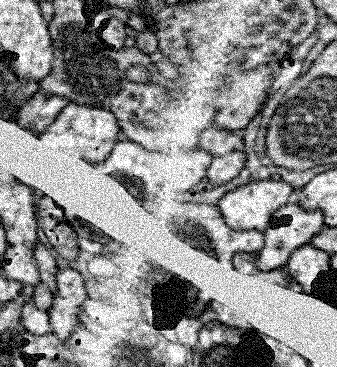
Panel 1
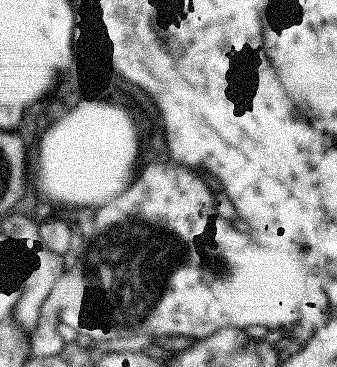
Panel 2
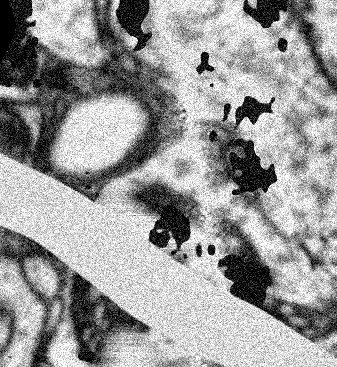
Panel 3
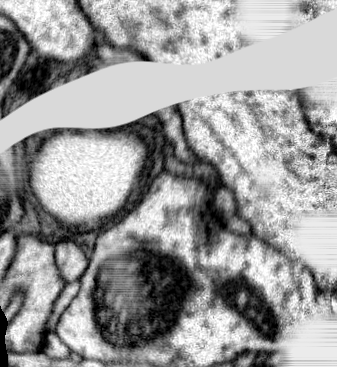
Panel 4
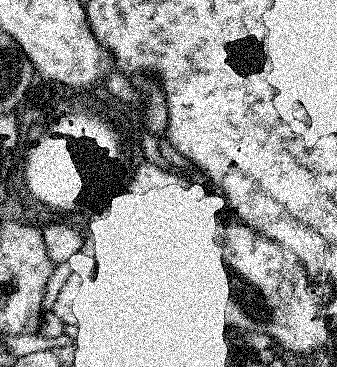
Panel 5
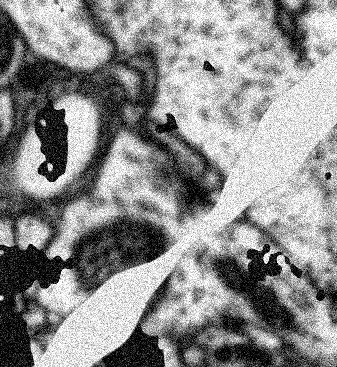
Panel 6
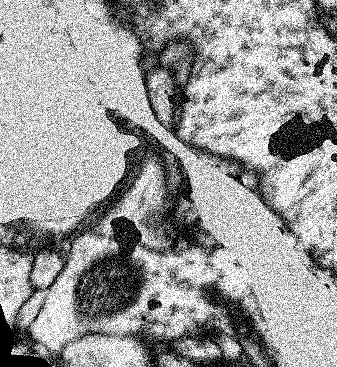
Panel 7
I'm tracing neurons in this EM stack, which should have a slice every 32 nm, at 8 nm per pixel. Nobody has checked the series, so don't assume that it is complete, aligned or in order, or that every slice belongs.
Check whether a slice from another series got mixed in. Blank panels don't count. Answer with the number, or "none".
1

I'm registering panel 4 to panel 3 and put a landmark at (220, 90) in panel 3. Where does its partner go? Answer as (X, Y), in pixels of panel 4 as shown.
(218, 120)

